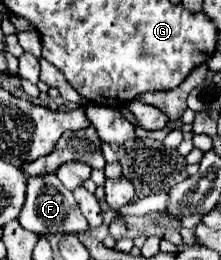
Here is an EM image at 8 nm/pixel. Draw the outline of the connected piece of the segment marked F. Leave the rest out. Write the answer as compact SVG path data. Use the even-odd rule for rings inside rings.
M44 174L44 176L28 176L28 190L26 190L26 202L24 208L18 216L18 222L22 228L30 232L78 232L78 230L88 230L88 222L84 220L80 208L76 206L76 200L70 190L66 190L60 180L54 174Z

